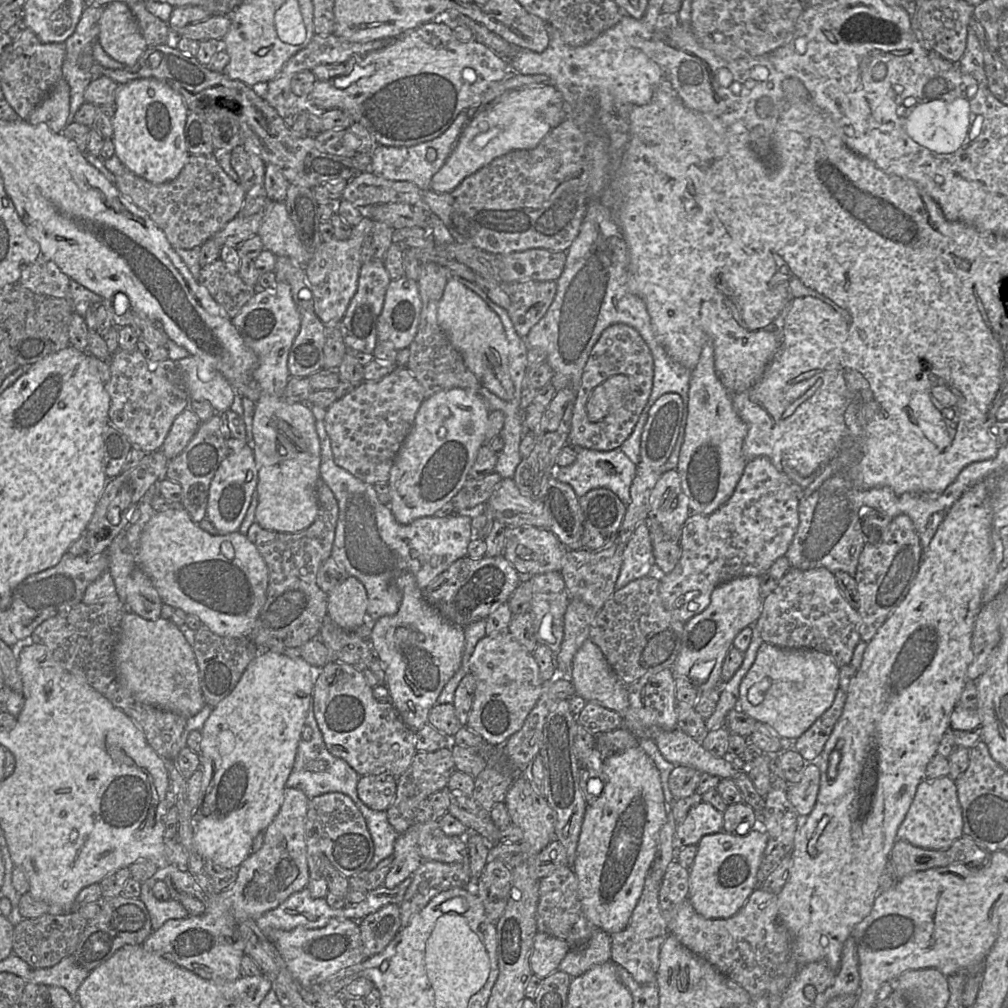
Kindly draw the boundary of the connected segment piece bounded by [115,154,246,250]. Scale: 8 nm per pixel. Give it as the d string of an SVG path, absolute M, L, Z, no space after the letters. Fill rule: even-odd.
M214 154L190 155L179 175L174 180L162 184L150 183L127 168L115 176L115 186L118 190L128 200L149 214L157 227L164 232L174 250L178 247L183 249L201 247L206 240L222 230L228 222L238 215L246 196L242 186L226 174Z

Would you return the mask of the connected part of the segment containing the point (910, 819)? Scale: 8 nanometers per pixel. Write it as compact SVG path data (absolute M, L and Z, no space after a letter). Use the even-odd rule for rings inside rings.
M949 776L933 780L924 779L917 788L913 802L901 823L897 838L917 847L939 850L948 849L963 836L962 808L955 780Z

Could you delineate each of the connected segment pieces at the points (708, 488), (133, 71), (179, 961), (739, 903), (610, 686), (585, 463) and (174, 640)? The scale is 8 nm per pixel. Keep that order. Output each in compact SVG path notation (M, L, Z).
M708 342L691 371L688 415L677 466L691 513L711 514L732 496L748 462L742 452L747 431L746 423L736 413L730 394L717 375L713 345Z
M172 42L147 46L147 49L133 66L126 66L122 69L108 69L95 62L90 72L94 77L107 76L117 84L125 84L131 80L142 78L155 78L166 83L183 97L188 112L200 113L202 119L212 126L212 142L216 151L230 153L236 146L243 145L259 155L266 164L277 166L290 184L314 188L331 180L344 179L351 181L359 174L353 165L353 158L321 151L317 147L315 136L313 135L308 135L304 138L296 137L292 130L286 126L284 118L264 98L259 96L251 86L240 80L230 79L222 72L215 72L203 66L199 63L196 56L183 54Z
M285 787L282 806L265 830L262 847L240 865L233 885L207 896L203 914L168 920L143 942L144 949L207 980L231 982L242 977L241 960L245 953L238 924L247 919L255 921L309 883L306 845L309 801L303 791Z
M754 827L744 836L724 831L703 836L689 868L688 899L695 911L707 919L727 919L735 915L758 886L757 872L767 842L768 835L760 827Z
M590 639L584 641L575 654L569 672L576 694L587 702L594 702L617 712L622 718L629 707L628 685L624 684L606 660L601 649Z
M576 447L575 461L565 467L555 467L554 477L572 486L577 497L580 498L590 490L606 488L615 493L627 506L631 501L630 487L636 475L636 465L619 448L611 451L597 451L583 447Z
M128 611L121 620L113 664L120 684L141 703L177 713L187 719L206 705L193 647L171 620L162 617L147 620Z

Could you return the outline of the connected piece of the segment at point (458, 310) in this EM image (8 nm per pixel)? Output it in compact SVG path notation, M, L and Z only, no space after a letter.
M450 278L438 304L437 320L452 346L461 355L465 366L477 377L481 386L503 400L513 399L514 386L509 373L508 341L499 316L475 292L457 279Z

